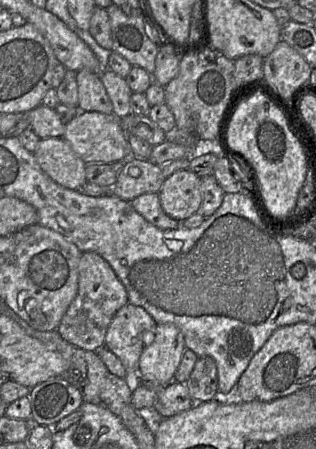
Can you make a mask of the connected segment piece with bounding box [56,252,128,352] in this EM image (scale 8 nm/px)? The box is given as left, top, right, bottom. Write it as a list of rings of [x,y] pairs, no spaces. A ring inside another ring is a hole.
[[[82,252],[78,264],[77,295],[56,331],[70,344],[96,352],[104,347],[107,329],[116,312],[127,303],[127,291],[109,263],[95,252]]]

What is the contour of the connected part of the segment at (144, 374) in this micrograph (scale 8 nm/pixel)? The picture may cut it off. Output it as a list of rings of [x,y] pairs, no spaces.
[[[157,324],[153,341],[139,359],[141,381],[159,388],[172,382],[185,348],[184,335],[176,325]]]

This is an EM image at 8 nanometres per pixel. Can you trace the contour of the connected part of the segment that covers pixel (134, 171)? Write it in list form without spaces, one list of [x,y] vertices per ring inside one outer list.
[[[129,157],[123,161],[123,168],[111,187],[111,194],[131,202],[142,194],[158,193],[165,179],[161,166],[149,160]]]

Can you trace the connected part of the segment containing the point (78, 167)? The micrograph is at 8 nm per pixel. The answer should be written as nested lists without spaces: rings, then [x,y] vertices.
[[[63,137],[40,139],[33,154],[43,172],[59,185],[77,190],[87,182],[86,163]]]

